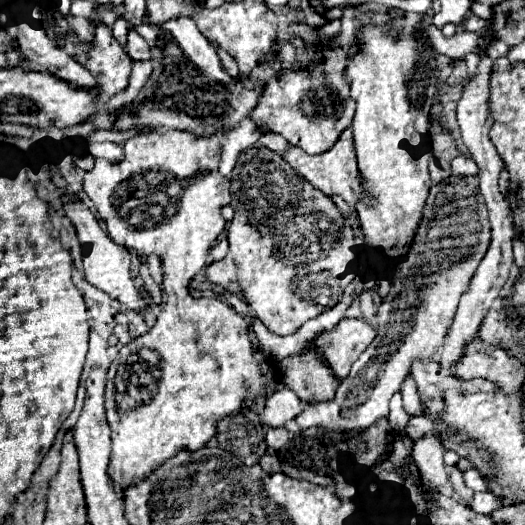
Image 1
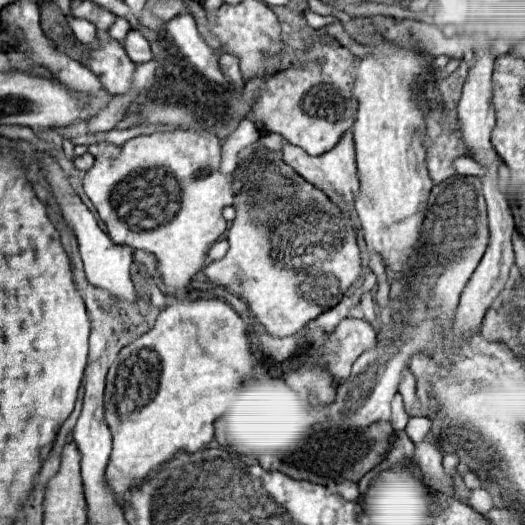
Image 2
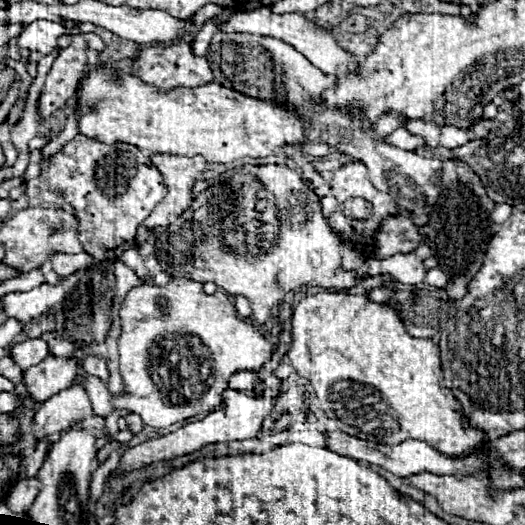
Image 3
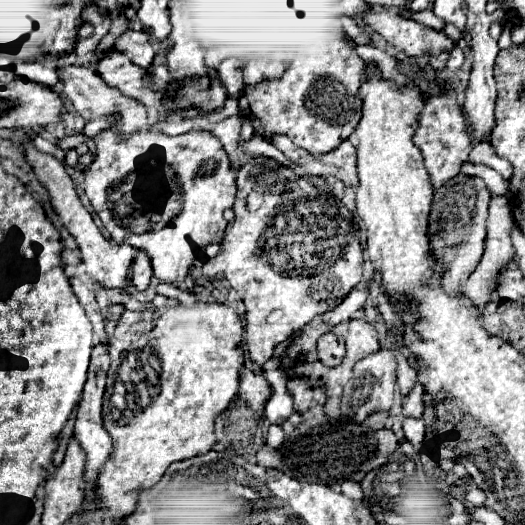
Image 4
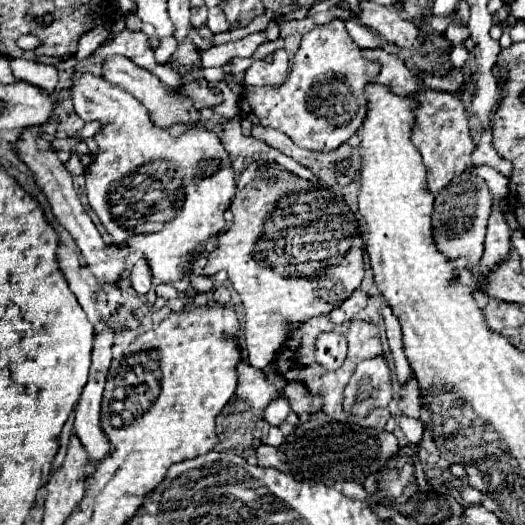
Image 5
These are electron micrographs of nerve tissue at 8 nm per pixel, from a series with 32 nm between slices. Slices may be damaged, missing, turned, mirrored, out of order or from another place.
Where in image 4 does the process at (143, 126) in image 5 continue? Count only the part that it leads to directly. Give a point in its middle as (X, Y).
(188, 177)

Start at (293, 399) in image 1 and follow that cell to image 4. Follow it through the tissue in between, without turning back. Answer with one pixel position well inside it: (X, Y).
(280, 408)

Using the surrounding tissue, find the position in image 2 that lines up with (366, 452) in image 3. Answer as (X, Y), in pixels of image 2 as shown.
(92, 395)

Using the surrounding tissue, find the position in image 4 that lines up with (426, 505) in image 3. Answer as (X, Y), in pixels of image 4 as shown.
(49, 462)

